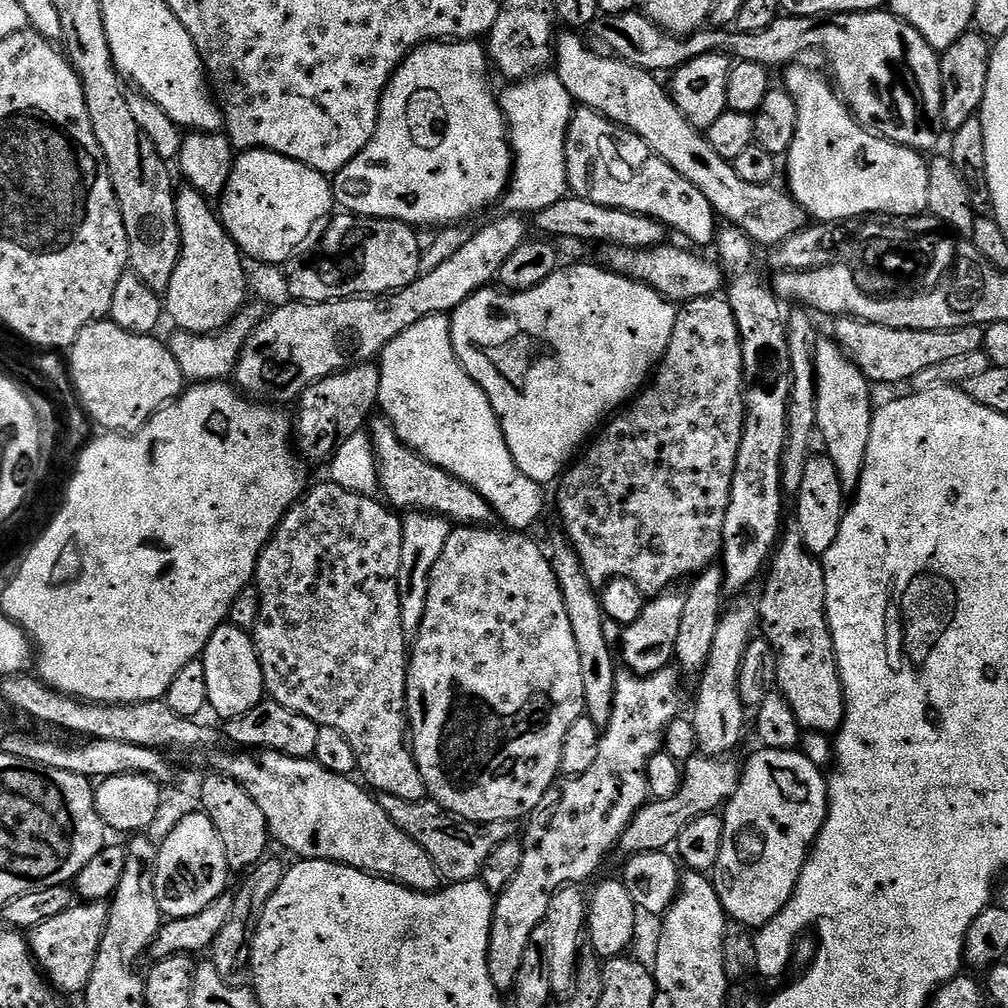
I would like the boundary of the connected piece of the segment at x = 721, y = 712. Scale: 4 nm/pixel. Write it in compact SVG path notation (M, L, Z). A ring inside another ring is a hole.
M736 598L736 600L725 607L718 630L714 634L714 642L710 645L710 658L706 658L706 666L700 672L698 683L700 689L696 692L696 705L690 711L690 719L694 722L694 730L698 733L698 749L703 755L727 757L728 752L740 740L740 735L744 732L744 715L746 709L742 698L738 694L738 670L742 670L742 654L746 654L746 646L754 639L754 632L758 624L758 604L755 599Z

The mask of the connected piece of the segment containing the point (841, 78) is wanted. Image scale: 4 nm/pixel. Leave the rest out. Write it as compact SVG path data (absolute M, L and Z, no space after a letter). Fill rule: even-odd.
M637 10L617 16L601 15L590 25L590 33L607 55L616 56L653 74L671 74L686 62L708 56L711 52L780 70L795 61L792 59L799 48L813 44L824 51L832 67L830 76L836 91L843 96L848 109L863 128L917 152L931 153L944 128L944 83L940 77L940 56L930 42L926 42L914 26L888 10L842 12L809 23L812 24L809 28L804 24L807 23L801 17L781 14L758 34L697 30L686 36L673 36L671 32L659 28L643 11Z

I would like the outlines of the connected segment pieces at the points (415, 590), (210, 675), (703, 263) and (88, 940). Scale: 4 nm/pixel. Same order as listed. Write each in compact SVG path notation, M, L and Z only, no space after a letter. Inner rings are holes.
M408 510L403 513L402 562L398 566L398 602L402 606L402 626L404 635L412 638L420 631L422 618L426 614L426 594L430 594L430 570L446 546L446 538L453 525L435 512Z
M227 622L221 624L214 634L210 634L202 659L206 670L208 708L216 711L220 718L229 720L238 714L246 714L246 710L258 706L265 699L262 666L251 635L245 629L235 628Z
M665 242L658 248L605 247L603 263L619 276L629 276L640 284L648 284L658 295L673 302L697 300L703 296L715 296L725 287L726 276L715 259L695 256L684 248L671 248Z
M80 902L55 918L34 926L28 933L28 947L49 984L61 994L83 993L90 982L100 943L108 925L108 904Z

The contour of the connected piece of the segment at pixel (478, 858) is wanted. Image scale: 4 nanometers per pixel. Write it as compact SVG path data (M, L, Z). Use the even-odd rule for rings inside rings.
M379 793L378 799L382 810L390 814L394 826L414 838L414 842L418 842L418 846L422 846L422 850L430 854L441 877L448 882L477 879L486 858L490 858L490 854L494 854L494 850L502 846L502 842L513 839L518 832L515 820L475 824L461 816L453 816L451 812L438 810L436 801L431 798L406 802L402 798L394 798L394 794Z

